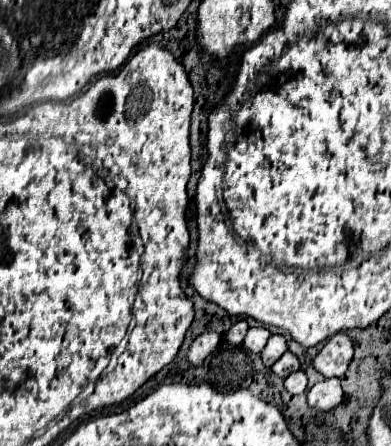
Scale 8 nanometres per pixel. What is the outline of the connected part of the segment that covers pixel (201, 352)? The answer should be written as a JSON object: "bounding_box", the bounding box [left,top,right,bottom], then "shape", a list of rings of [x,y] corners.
{"bounding_box":[188,331,220,365],"shape":[[[204,331],[204,335],[198,335],[190,349],[188,349],[188,361],[192,365],[200,365],[216,347],[218,347],[218,341],[220,341],[220,335],[214,333],[214,331]]]}

